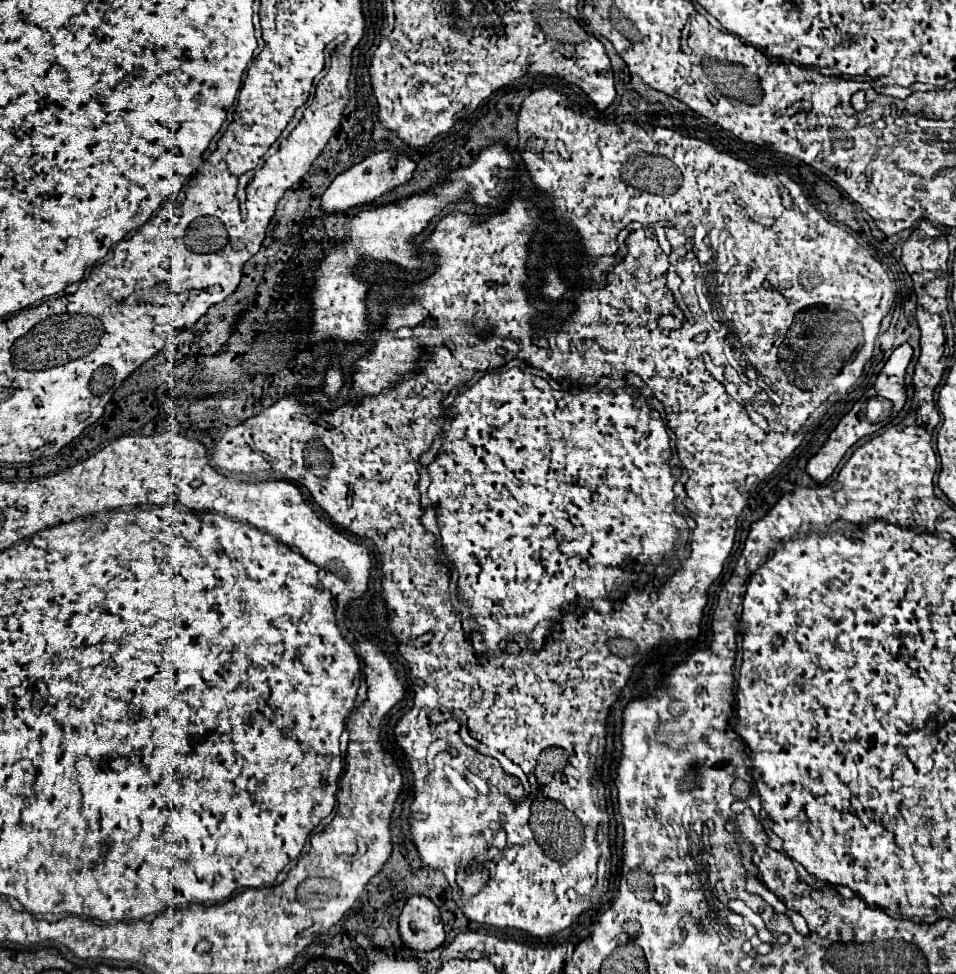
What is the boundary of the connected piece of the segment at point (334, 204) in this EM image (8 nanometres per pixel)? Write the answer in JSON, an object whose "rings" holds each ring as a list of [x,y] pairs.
{"rings":[[[376,152],[370,154],[368,158],[364,158],[360,164],[354,164],[352,168],[348,168],[346,172],[338,174],[334,178],[334,182],[328,186],[328,190],[322,196],[322,208],[324,212],[332,214],[332,212],[346,212],[350,208],[368,204],[376,198],[380,198],[384,192],[408,182],[412,178],[412,172],[416,170],[416,162],[410,160],[404,154],[394,154],[394,152]]]}

